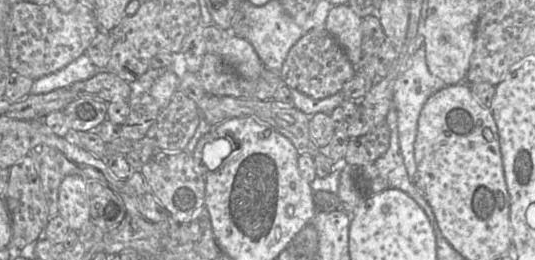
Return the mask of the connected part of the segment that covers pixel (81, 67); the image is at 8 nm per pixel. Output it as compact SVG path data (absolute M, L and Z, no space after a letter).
M84 53L62 69L35 80L30 93L46 94L60 88L69 88L76 82L92 78L100 71Z

